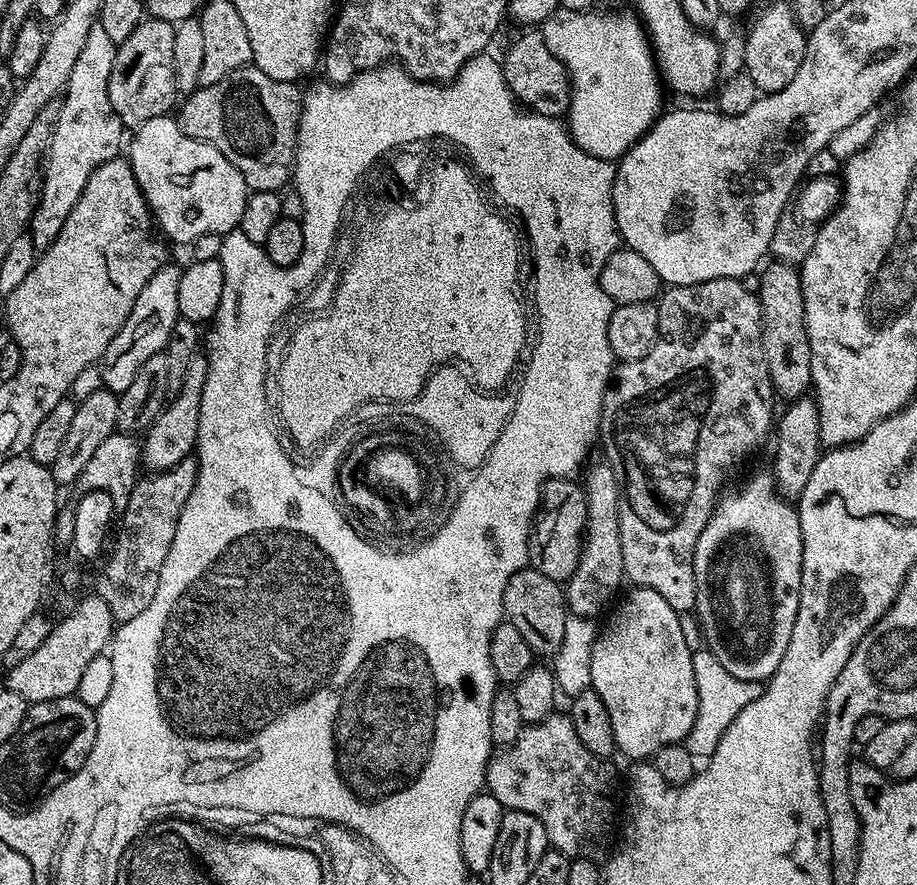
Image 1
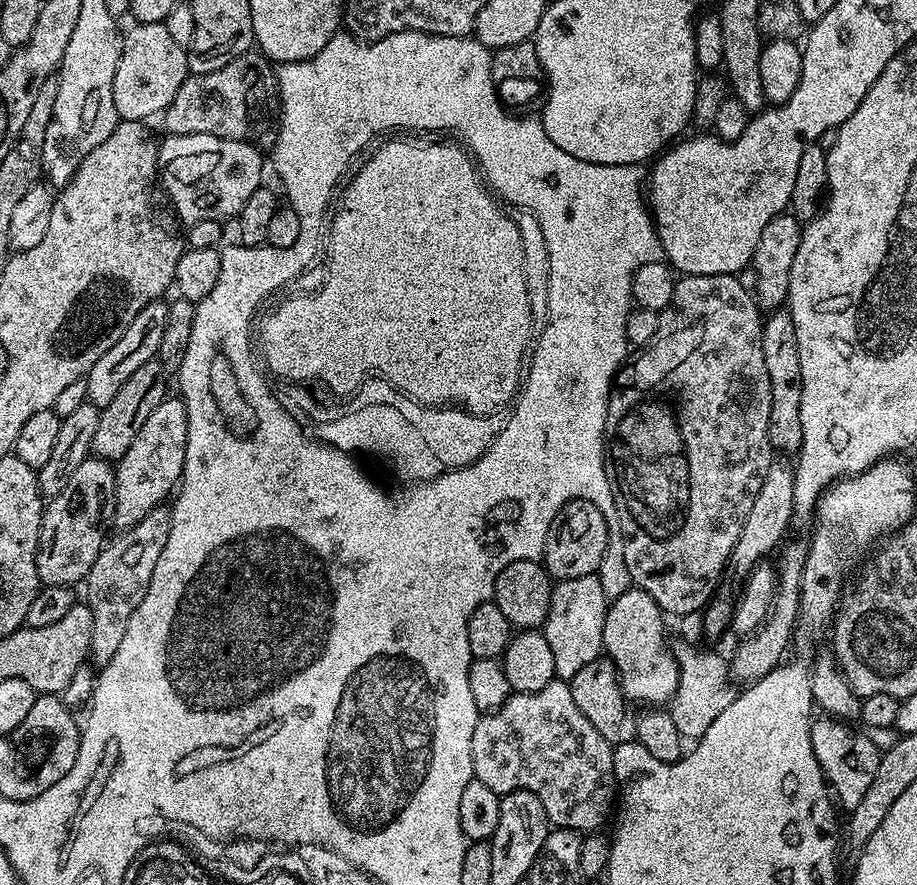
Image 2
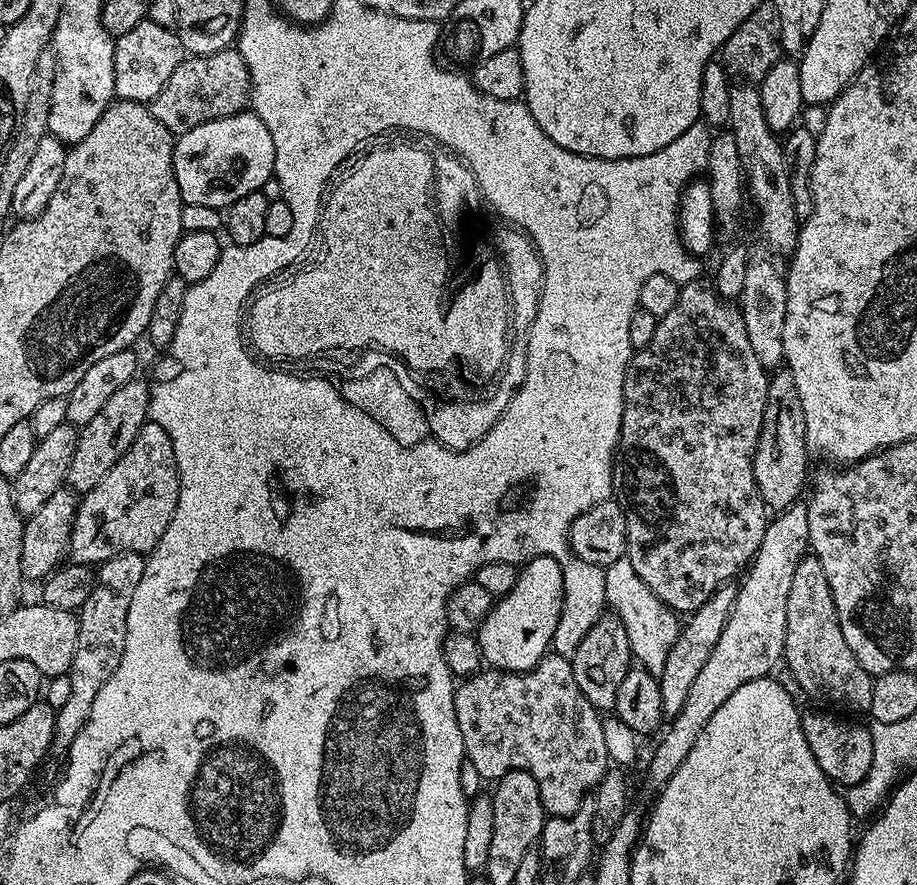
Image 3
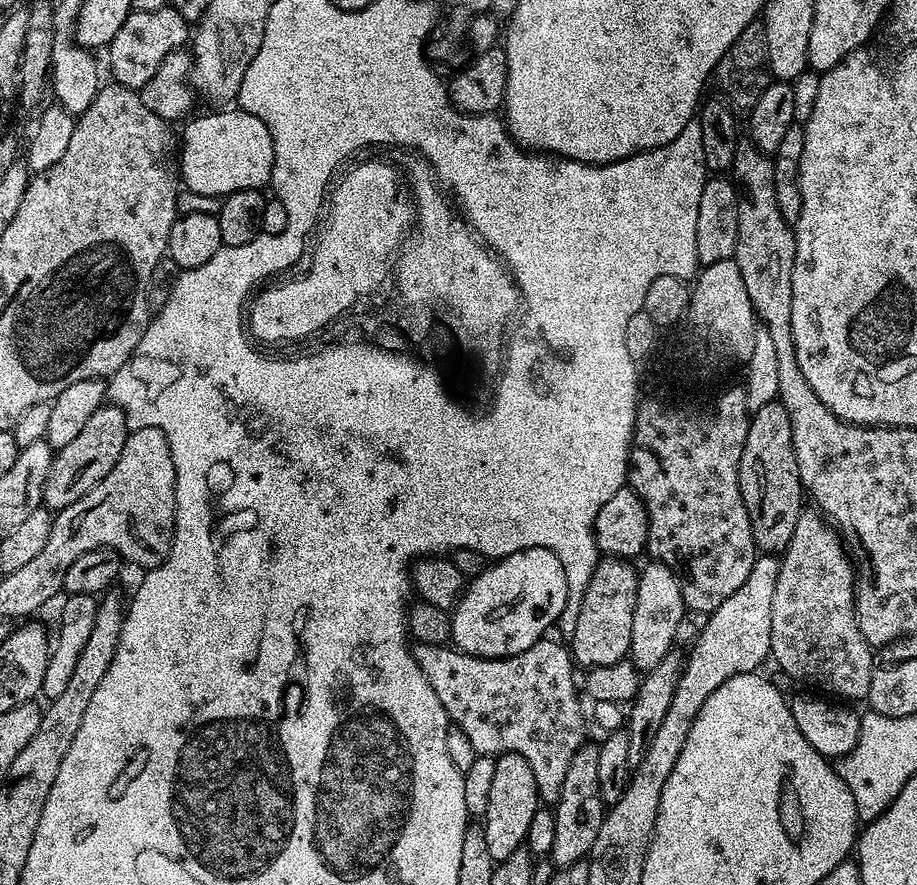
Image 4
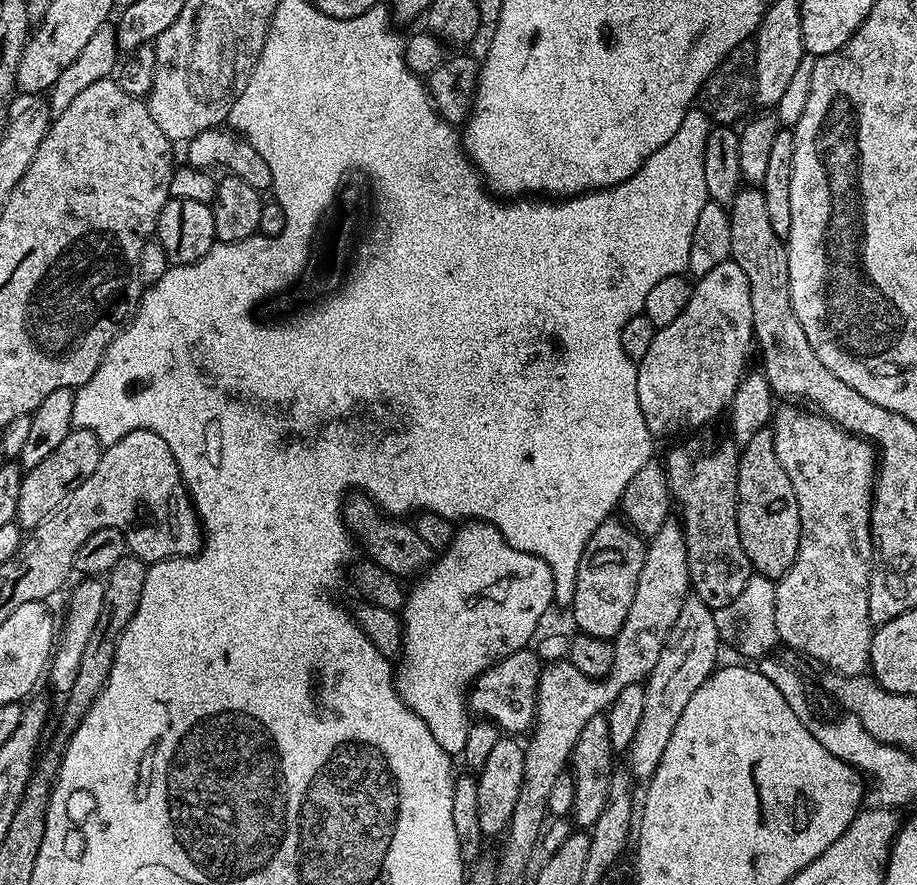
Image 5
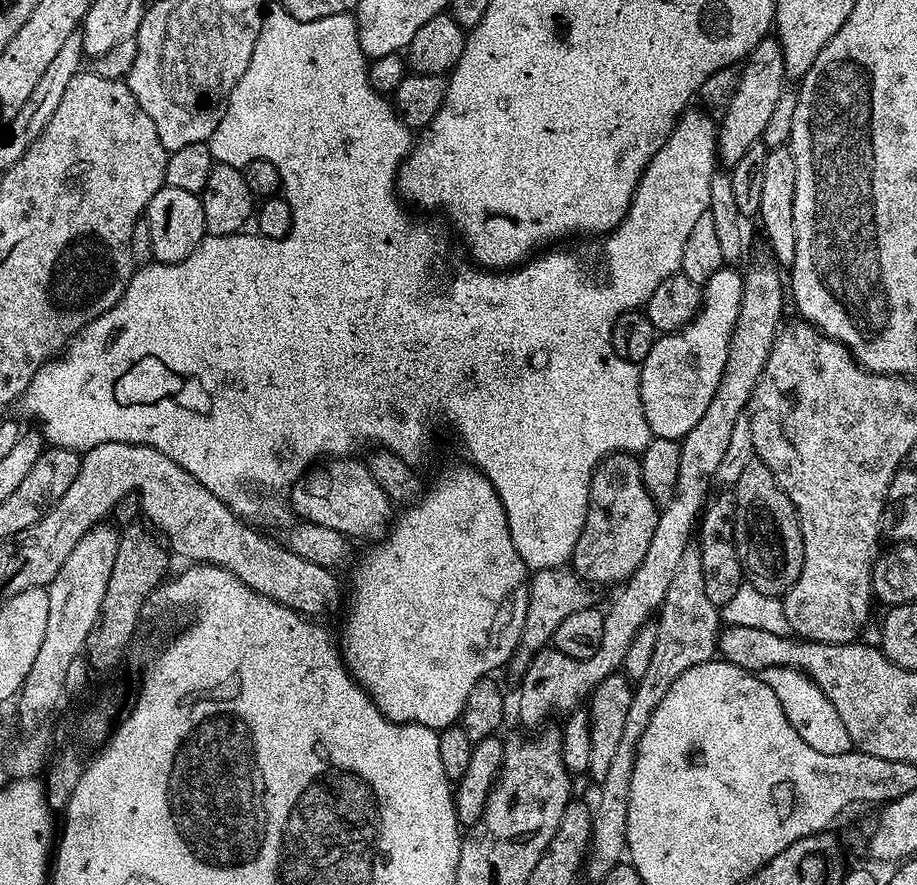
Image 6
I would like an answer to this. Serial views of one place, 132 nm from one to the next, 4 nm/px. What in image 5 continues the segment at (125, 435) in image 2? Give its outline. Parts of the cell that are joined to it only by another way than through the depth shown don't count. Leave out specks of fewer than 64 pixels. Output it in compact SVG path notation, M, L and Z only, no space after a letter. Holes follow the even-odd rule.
M73 427L71 432L58 442L58 446L48 457L42 458L38 466L27 469L20 477L18 506L15 523L21 529L31 530L40 525L52 512L56 511L70 493L76 489L95 470L100 460L102 445L100 439L90 430Z

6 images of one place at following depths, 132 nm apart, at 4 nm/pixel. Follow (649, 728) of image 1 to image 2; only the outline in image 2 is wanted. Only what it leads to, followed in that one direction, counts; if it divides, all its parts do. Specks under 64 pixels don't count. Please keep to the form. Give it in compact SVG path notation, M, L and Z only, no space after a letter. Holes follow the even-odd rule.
M631 586L607 605L603 651L620 673L620 688L625 701L641 706L664 706L681 687L680 667L676 664L670 640L664 637L665 613L646 594Z

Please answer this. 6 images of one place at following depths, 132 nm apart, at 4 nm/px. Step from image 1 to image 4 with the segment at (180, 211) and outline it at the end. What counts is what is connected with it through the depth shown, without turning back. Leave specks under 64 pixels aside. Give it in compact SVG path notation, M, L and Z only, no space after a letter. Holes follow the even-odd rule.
M243 110L208 111L212 112L183 125L184 140L182 136L178 144L178 176L183 187L221 198L238 190L263 189L274 170L274 142L266 122Z

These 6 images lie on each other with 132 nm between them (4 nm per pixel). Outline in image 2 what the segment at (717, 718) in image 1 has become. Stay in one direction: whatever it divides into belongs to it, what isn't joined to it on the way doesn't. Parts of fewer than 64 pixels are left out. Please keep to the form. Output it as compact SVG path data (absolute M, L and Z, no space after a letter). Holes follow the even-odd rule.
M689 641L684 643L680 652L680 659L676 661L680 667L680 679L688 684L686 688L678 690L668 704L668 711L680 736L686 740L700 739L702 734L709 729L711 722L722 714L738 695L737 688L732 684L730 666L727 659L706 650L700 652Z

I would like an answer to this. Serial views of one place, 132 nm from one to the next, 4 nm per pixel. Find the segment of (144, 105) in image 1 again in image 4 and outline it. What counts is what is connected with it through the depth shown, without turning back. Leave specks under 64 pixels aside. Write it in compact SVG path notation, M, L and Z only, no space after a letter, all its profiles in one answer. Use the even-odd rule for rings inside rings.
M165 6L162 10L132 11L122 22L122 30L114 34L108 44L108 68L112 71L111 79L127 88L141 89L150 78L154 78L155 71L176 48L183 48L190 40L190 24L176 8Z

